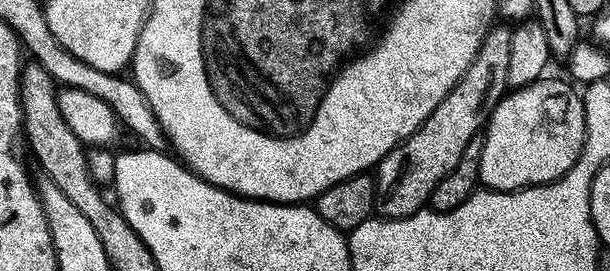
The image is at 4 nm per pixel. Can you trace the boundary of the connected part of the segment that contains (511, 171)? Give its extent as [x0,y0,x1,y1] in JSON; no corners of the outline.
[479,78,587,192]

